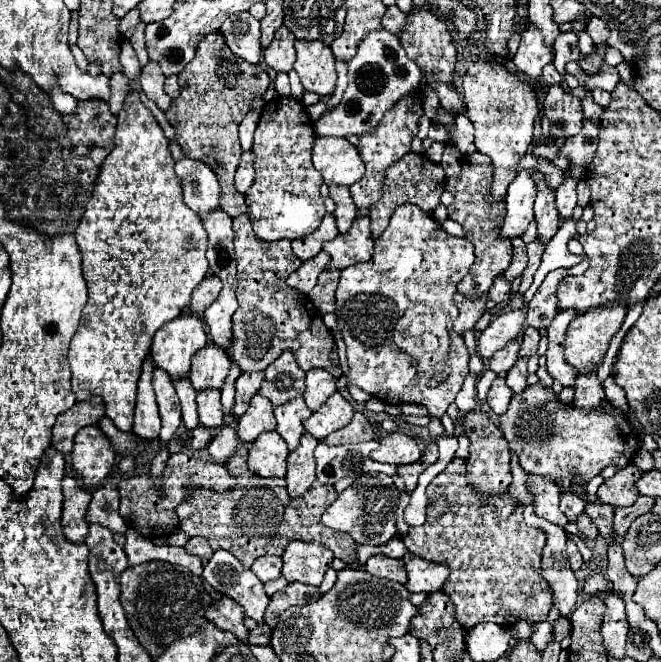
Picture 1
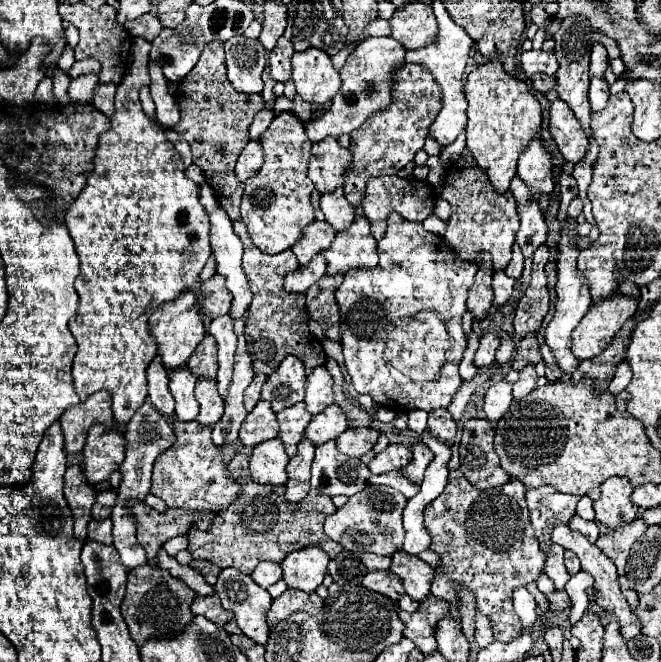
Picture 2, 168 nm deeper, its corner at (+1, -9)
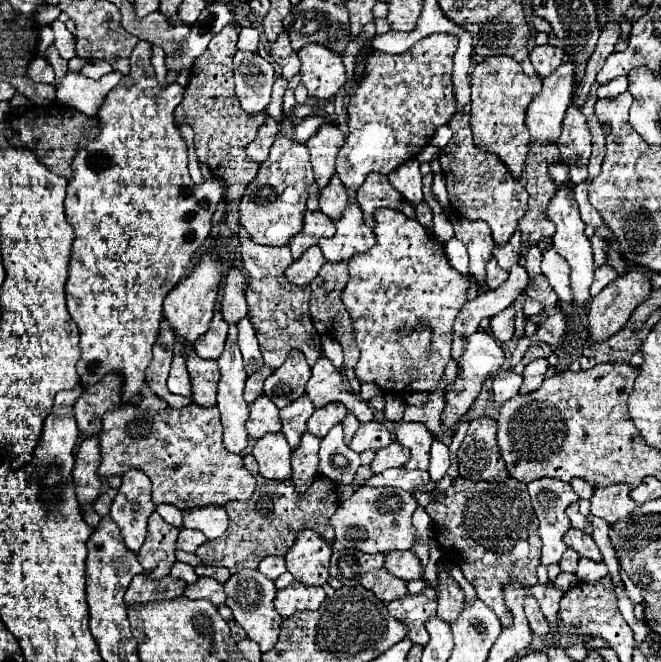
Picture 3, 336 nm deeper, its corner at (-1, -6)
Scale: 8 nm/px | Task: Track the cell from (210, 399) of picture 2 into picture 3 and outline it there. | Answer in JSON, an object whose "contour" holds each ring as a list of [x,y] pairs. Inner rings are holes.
{"contour":[[[194,347],[184,349],[188,373],[192,379],[192,401],[200,407],[216,405],[216,389],[218,389],[218,363],[206,361],[194,353]]]}

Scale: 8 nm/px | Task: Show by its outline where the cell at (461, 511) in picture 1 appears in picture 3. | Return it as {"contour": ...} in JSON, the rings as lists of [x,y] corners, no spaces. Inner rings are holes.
{"contour":[[[458,477],[442,503],[430,503],[426,507],[434,521],[434,537],[442,547],[442,553],[454,561],[468,583],[500,619],[502,625],[510,625],[510,613],[504,607],[502,583],[518,581],[524,585],[536,585],[536,567],[540,565],[540,537],[538,519],[530,505],[526,485],[516,479],[504,483],[468,481]]]}

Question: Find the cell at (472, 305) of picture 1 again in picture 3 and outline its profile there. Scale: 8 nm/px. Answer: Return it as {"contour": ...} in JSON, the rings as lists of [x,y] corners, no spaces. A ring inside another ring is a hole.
{"contour":[[[466,217],[454,219],[456,239],[460,239],[470,255],[470,273],[476,277],[478,285],[484,287],[486,281],[486,263],[492,257],[494,241],[490,235],[490,227],[484,221],[466,221]]]}

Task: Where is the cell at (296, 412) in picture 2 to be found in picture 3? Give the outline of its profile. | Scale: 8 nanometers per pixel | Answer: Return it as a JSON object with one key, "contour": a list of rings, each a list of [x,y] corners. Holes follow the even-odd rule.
{"contour":[[[302,395],[298,401],[292,401],[284,409],[280,409],[282,433],[286,435],[292,449],[300,445],[300,437],[306,431],[306,421],[312,415],[312,411],[314,411],[314,405],[306,395]]]}

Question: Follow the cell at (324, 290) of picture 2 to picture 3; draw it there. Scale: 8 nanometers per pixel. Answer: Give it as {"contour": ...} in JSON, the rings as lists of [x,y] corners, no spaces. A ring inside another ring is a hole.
{"contour":[[[342,261],[338,265],[334,263],[326,263],[320,273],[314,277],[314,281],[310,283],[312,287],[312,299],[310,299],[310,315],[314,321],[322,321],[326,323],[328,327],[328,335],[334,337],[342,347],[344,347],[344,367],[346,369],[354,369],[354,365],[358,363],[358,347],[356,347],[356,341],[354,341],[354,329],[352,329],[352,323],[350,323],[350,317],[346,313],[346,307],[342,305],[342,289],[346,287],[346,281],[348,281],[348,261]]]}

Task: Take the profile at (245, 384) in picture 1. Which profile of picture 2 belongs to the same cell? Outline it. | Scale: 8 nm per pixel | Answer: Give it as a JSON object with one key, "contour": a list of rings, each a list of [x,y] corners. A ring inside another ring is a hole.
{"contour":[[[256,374],[252,384],[246,388],[244,392],[244,408],[250,412],[258,402],[260,402],[260,390],[262,390],[262,384],[264,384],[266,376],[264,374]]]}

